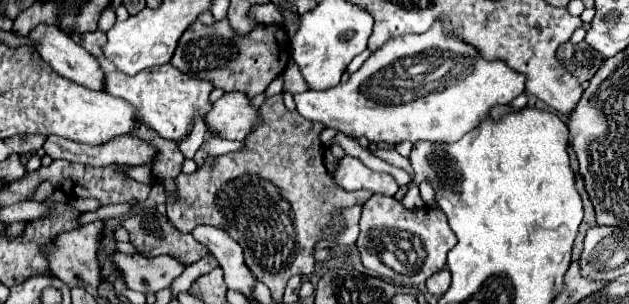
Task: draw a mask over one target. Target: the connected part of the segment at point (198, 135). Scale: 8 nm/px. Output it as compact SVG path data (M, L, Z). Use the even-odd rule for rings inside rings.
M199 116L194 118L194 128L191 134L179 144L179 149L186 159L193 159L197 150L205 141L207 126Z

